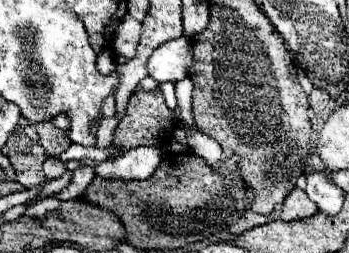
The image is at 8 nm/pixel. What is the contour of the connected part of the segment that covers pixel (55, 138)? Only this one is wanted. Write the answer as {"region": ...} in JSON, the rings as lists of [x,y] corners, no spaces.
{"region":[[[43,121],[43,123],[37,123],[35,127],[41,137],[41,145],[49,157],[59,157],[69,149],[71,141],[65,141],[65,131],[55,127],[53,121]]]}

